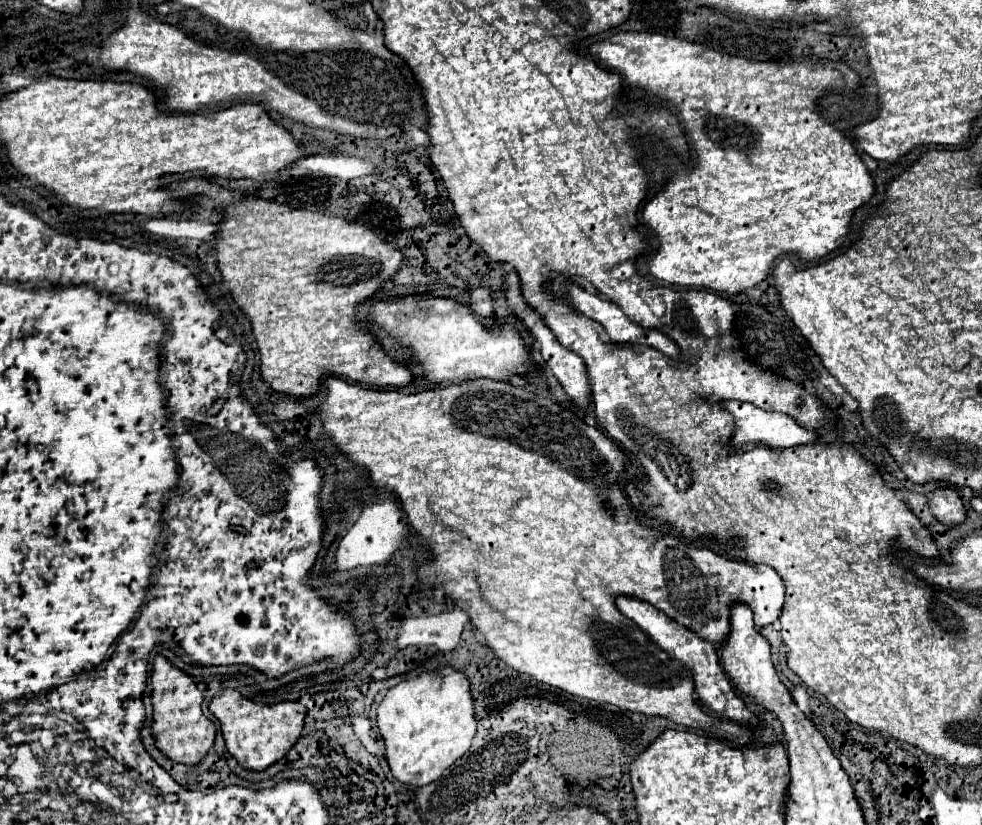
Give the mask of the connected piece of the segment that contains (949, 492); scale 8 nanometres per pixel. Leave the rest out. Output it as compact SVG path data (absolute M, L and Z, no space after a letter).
M948 486L936 488L932 492L932 498L928 500L928 506L932 516L946 526L958 526L966 520L966 508L960 496Z

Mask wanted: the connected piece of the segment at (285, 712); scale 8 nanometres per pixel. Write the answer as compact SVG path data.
M224 690L220 698L214 698L210 704L210 712L220 722L228 752L238 760L242 768L256 772L266 770L268 766L276 764L290 752L290 748L298 742L302 734L306 718L306 708L302 708L300 702L258 706L256 702L242 698L236 690Z

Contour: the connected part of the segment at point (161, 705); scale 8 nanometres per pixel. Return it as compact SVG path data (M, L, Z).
M164 656L154 660L152 670L152 706L154 706L154 722L152 736L154 744L162 754L180 764L200 764L208 750L214 746L216 726L202 714L202 692L196 688L194 680L182 670L174 668Z

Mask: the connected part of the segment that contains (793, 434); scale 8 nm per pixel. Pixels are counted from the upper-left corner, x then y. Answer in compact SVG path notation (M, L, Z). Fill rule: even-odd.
M729 400L722 402L726 410L736 418L736 434L732 446L738 448L746 442L764 442L770 448L788 448L796 444L812 444L816 442L816 434L798 426L792 418L774 414L766 414L760 408L750 408L750 404Z

